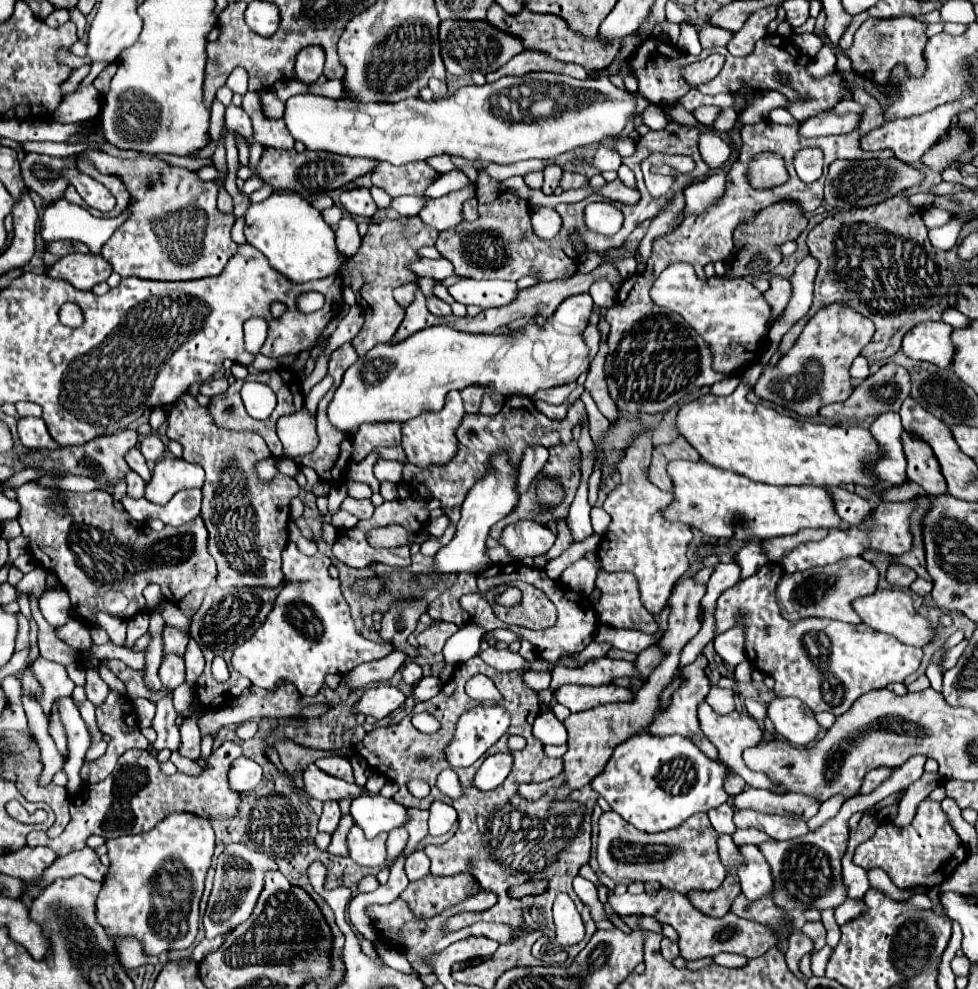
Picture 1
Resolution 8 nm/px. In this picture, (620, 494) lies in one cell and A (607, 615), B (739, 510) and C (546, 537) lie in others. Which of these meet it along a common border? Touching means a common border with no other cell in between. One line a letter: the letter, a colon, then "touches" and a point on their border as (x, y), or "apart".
A: touches (635, 577)
B: touches (674, 520)
C: apart

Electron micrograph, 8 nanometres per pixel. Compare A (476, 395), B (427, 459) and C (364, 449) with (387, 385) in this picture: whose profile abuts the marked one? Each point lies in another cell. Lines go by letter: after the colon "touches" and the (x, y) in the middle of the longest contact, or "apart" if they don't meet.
A: touches (474, 386)
B: touches (433, 411)
C: touches (377, 421)

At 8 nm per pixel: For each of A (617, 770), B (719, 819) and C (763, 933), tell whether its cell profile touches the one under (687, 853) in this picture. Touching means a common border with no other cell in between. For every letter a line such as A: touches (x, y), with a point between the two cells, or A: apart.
A: touches (653, 832)
B: touches (711, 824)
C: touches (673, 890)

